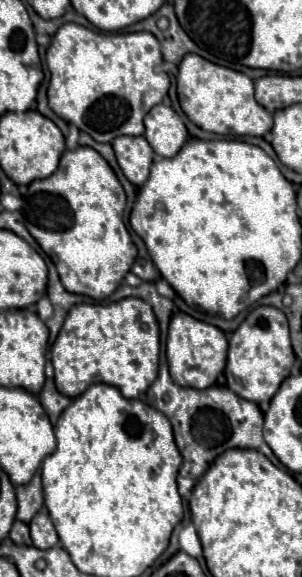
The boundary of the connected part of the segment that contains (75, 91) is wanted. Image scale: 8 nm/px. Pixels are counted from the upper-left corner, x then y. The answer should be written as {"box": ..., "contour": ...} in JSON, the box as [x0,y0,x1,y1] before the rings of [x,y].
{"box":[46,23,170,143],"contour":[[[64,23],[46,51],[50,69],[50,109],[76,125],[98,143],[110,143],[120,135],[144,135],[144,115],[170,89],[170,77],[162,69],[158,39],[148,33],[98,33],[76,23]]]}

